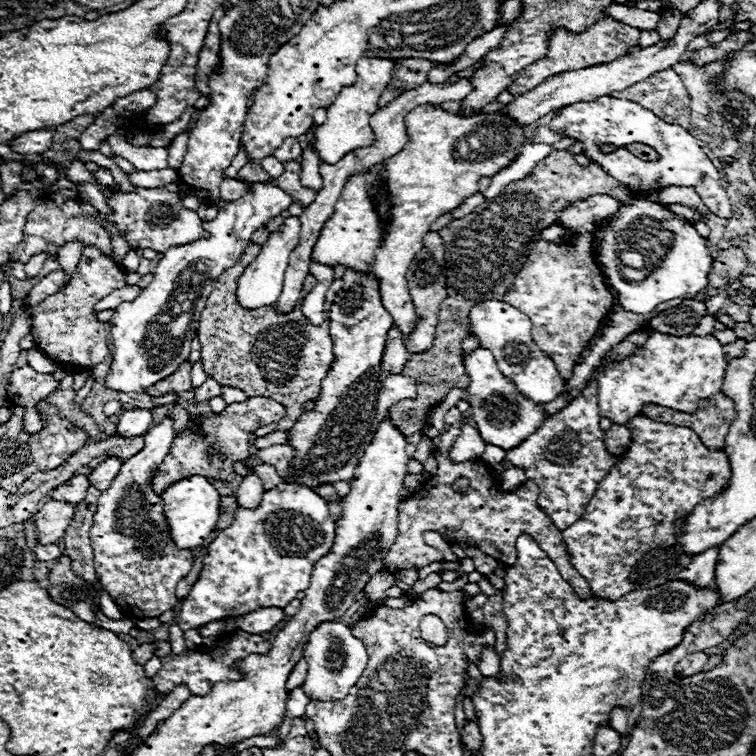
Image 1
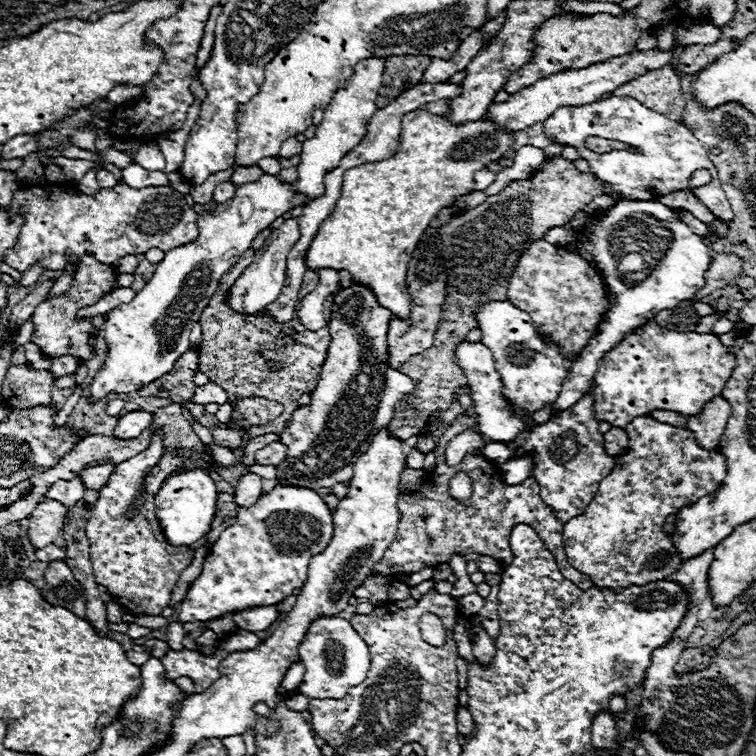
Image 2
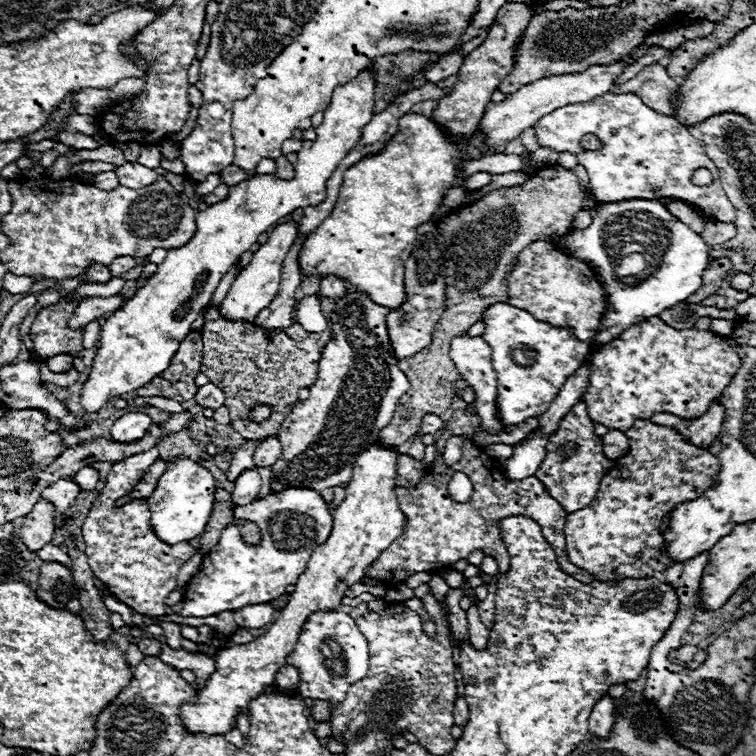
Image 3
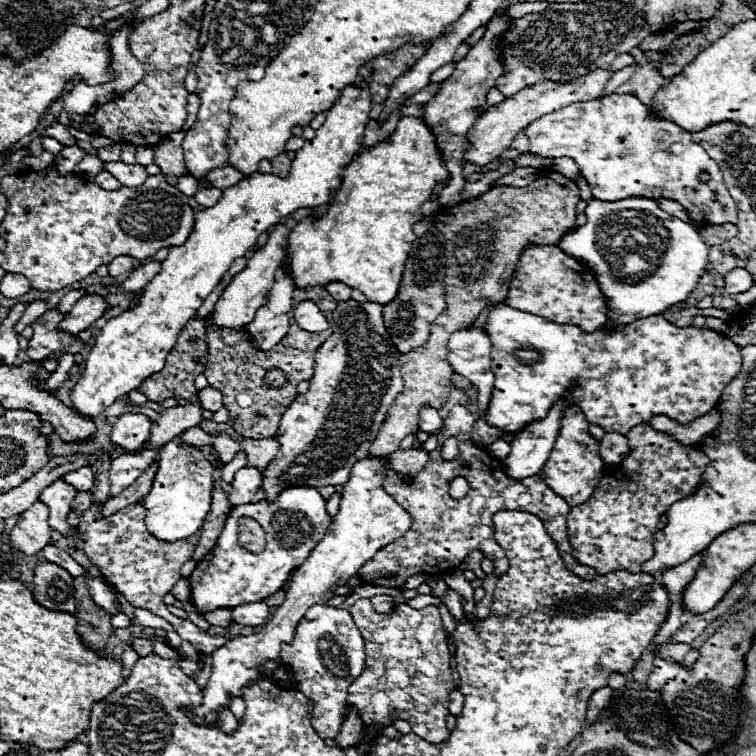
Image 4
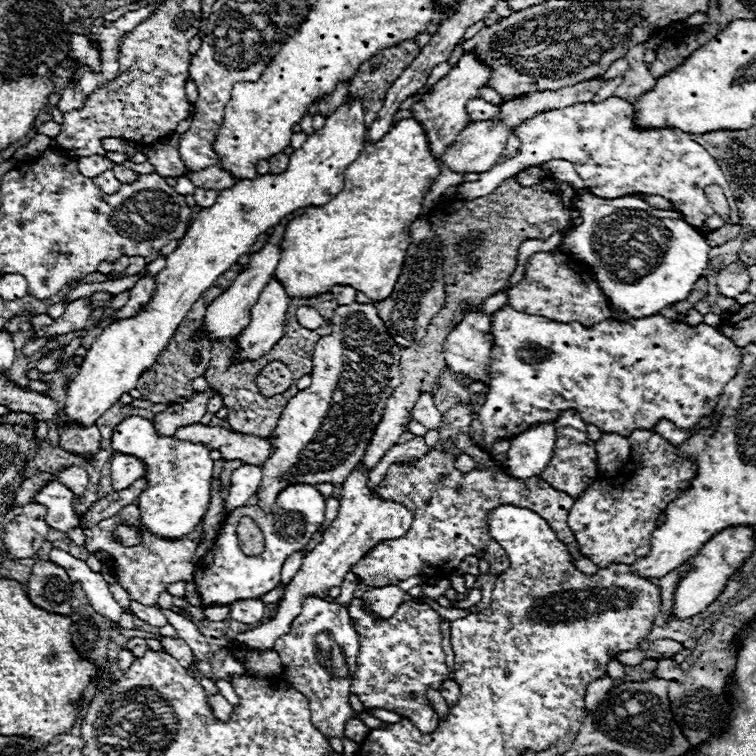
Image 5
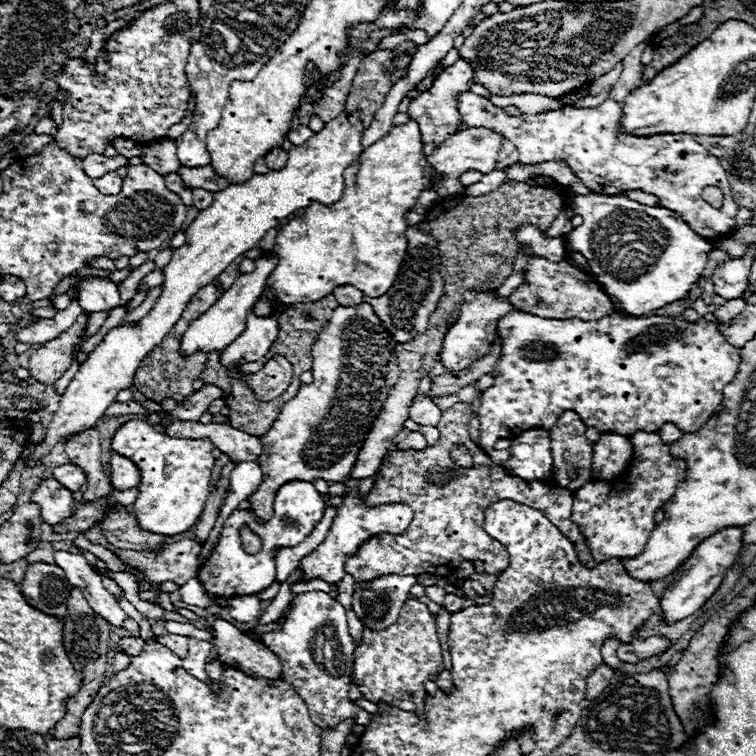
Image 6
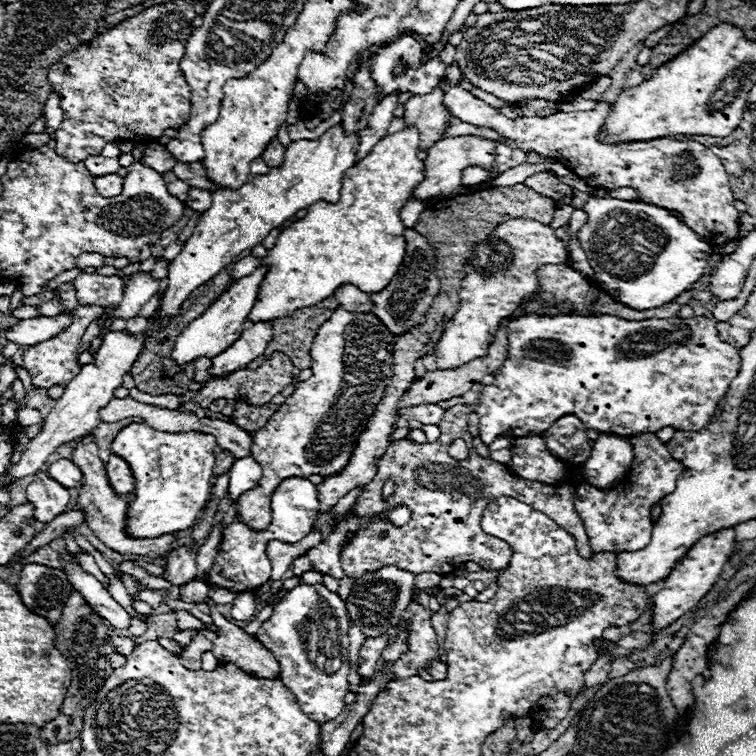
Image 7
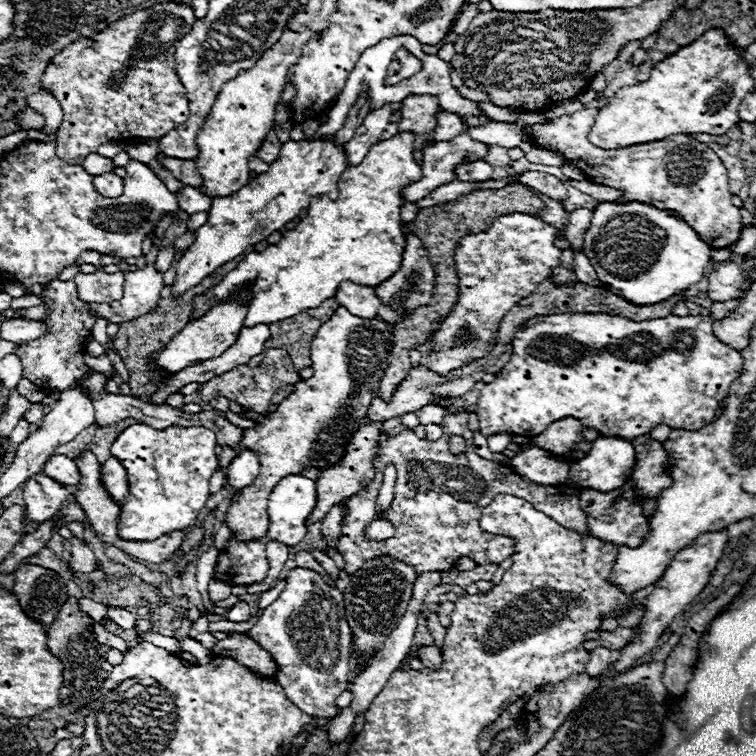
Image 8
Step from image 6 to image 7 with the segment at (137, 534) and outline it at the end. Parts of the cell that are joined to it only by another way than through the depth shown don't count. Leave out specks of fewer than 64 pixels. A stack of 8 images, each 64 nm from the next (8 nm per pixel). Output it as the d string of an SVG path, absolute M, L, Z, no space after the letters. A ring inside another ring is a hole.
M88 434L76 442L70 460L84 472L84 482L82 482L80 496L76 502L80 508L84 508L86 518L88 518L88 526L92 528L92 532L96 534L98 540L102 540L108 548L112 548L120 554L158 558L158 556L166 556L170 552L170 548L174 546L174 534L164 534L158 538L132 538L126 534L126 508L128 508L128 504L124 502L124 498L118 498L116 492L112 490L104 462L98 458L98 444L94 442L92 434Z

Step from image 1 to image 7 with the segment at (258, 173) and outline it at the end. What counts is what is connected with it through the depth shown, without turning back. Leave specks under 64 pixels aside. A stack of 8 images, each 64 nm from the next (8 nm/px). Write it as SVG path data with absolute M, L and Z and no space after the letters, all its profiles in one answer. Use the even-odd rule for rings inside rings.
M178 162L172 170L182 182L186 182L188 186L194 186L194 188L202 188L202 190L216 190L216 186L212 186L206 170L202 164L182 164Z

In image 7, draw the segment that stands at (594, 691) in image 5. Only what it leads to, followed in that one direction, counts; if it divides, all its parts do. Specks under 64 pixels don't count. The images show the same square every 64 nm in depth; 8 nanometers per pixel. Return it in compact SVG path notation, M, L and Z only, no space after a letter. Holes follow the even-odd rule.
M600 654L598 660L596 660L596 664L592 664L592 668L584 674L586 688L594 688L594 686L604 684L608 680L608 674L610 674L610 660Z

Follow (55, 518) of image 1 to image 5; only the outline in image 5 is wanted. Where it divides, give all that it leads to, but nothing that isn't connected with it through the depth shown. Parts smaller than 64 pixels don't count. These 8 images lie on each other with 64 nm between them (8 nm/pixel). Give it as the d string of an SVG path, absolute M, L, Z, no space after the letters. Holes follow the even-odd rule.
M28 504L2 532L2 544L12 558L30 558L46 542L48 524L44 520L46 508L42 504Z

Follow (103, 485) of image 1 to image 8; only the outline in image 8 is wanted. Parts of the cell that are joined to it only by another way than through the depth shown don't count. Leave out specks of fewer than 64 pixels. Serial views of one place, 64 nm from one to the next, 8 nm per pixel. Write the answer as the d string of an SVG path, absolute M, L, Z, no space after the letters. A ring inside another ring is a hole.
M52 456L44 466L42 472L46 476L52 476L52 480L64 484L64 486L76 486L80 484L80 470L76 466L74 460L70 460L68 456Z

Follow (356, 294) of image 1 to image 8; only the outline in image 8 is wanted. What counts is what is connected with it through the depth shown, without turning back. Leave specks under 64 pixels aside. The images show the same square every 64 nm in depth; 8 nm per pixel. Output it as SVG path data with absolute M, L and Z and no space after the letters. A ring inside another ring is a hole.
M338 308L312 340L314 376L294 384L294 392L270 412L262 424L244 430L242 444L256 452L260 460L260 476L250 488L236 492L226 514L228 526L240 540L262 538L268 530L268 496L274 486L290 474L304 468L330 468L338 464L346 452L350 438L366 424L362 422L378 386L388 370L392 354L392 332L378 318L360 318L346 308Z

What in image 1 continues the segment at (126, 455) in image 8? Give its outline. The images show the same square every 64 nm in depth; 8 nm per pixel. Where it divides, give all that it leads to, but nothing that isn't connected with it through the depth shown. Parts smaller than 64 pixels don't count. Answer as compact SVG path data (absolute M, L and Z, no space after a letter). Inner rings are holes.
M132 408L124 410L118 420L118 436L132 438L146 434L152 428L152 412L144 408ZM204 476L184 478L166 490L162 494L162 500L164 500L164 514L168 518L170 534L176 546L184 550L192 550L192 548L200 548L208 544L220 516L220 494L208 482L208 478Z

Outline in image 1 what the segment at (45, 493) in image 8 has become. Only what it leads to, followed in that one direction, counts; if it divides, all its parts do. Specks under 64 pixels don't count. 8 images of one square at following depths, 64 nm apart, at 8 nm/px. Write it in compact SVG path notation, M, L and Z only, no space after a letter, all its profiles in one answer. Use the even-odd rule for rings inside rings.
M84 474L72 476L72 480L68 480L66 484L58 486L54 490L54 500L64 500L64 502L70 502L70 504L78 504L80 500L84 500L88 488L90 488L88 476L84 476Z

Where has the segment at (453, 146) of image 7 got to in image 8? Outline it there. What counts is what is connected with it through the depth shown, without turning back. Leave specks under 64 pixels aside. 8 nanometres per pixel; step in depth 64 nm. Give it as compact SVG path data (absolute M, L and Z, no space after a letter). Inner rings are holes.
M466 134L426 146L424 158L420 162L422 178L404 188L404 200L418 202L438 186L454 182L456 180L454 168L460 166L464 158L468 162L476 162L476 160L486 160L486 156L488 156L488 144L482 144L474 138L466 138Z

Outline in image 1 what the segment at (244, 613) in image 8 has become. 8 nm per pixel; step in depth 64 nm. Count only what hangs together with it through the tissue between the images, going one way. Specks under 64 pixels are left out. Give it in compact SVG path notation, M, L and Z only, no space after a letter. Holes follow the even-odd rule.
M258 608L258 610L248 612L248 616L236 618L236 624L240 630L250 632L250 634L264 634L274 630L276 624L286 620L288 616L281 608Z

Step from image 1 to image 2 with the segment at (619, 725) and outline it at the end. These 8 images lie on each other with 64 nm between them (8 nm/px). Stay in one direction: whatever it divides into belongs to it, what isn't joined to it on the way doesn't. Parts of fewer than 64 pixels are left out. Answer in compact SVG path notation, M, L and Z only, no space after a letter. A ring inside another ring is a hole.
M614 696L614 698L610 700L610 710L612 710L612 716L614 716L616 720L624 718L624 712L626 712L626 700L624 700L622 696Z

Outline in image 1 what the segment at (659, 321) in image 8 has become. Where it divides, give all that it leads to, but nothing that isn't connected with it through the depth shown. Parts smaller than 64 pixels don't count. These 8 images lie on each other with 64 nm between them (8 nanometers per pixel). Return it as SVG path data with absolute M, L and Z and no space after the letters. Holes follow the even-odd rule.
M486 300L478 306L472 306L468 316L472 324L472 336L478 338L480 348L488 348L494 354L500 372L512 378L524 396L538 404L546 404L552 402L564 390L564 378L558 374L554 362L546 358L532 340L532 324L526 314L522 314L506 302ZM650 330L650 338L646 340L646 346L636 354L626 358L624 362L616 366L604 368L604 372L598 374L598 396L600 396L600 416L610 418L614 424L626 424L632 416L636 416L642 408L642 404L658 404L680 412L694 412L698 402L702 398L708 398L722 390L724 370L728 362L724 360L722 344L714 336L672 336L672 334L660 334Z

